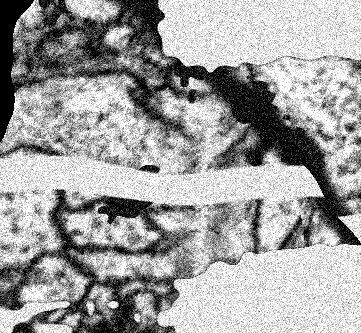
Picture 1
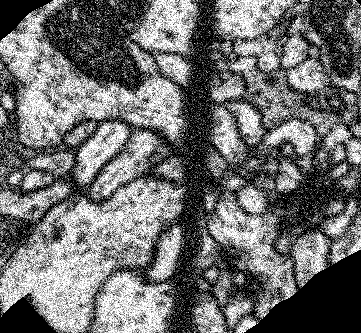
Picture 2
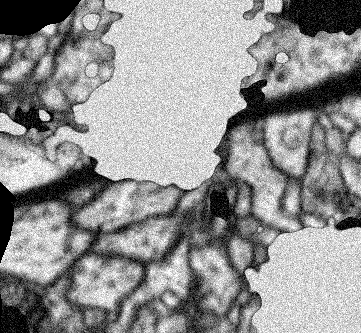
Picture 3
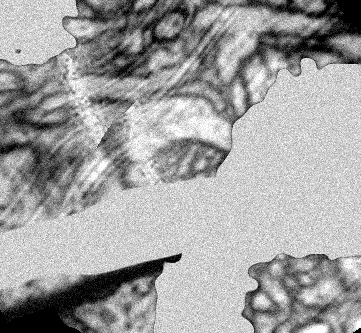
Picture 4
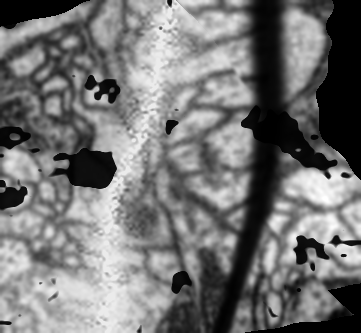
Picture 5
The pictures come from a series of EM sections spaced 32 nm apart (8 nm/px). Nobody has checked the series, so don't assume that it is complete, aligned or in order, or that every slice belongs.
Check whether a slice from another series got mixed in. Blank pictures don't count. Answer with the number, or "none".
4

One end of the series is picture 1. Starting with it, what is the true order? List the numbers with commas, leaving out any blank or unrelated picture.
1, 5, 3, 2

